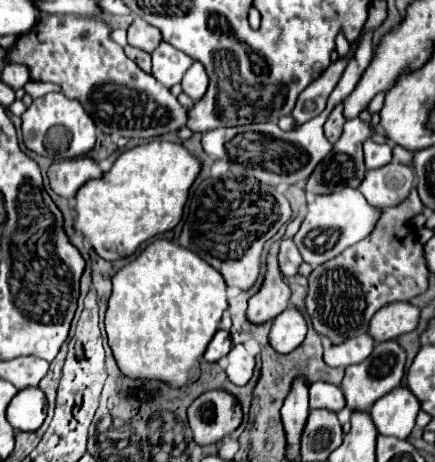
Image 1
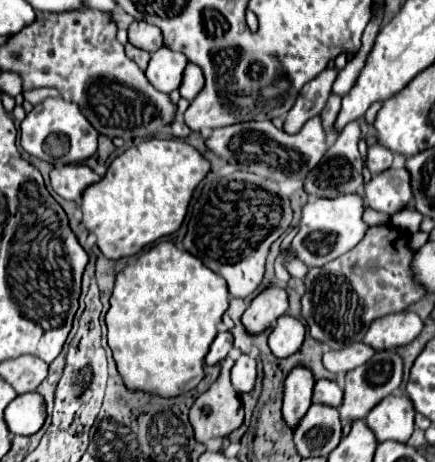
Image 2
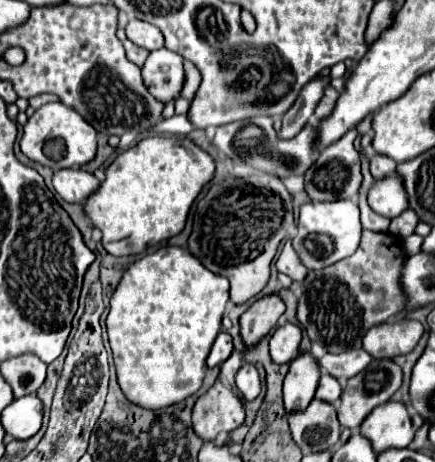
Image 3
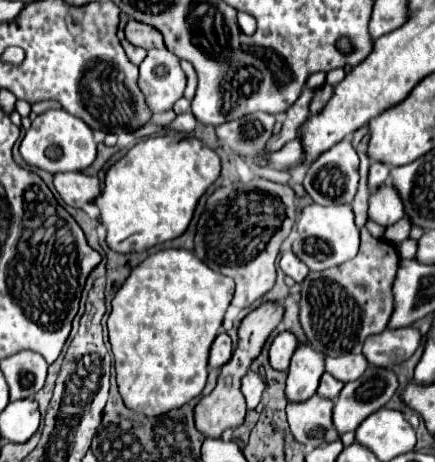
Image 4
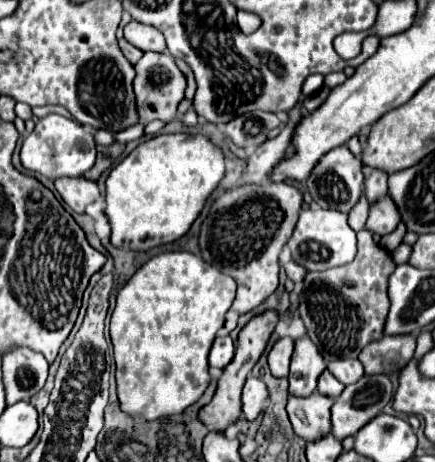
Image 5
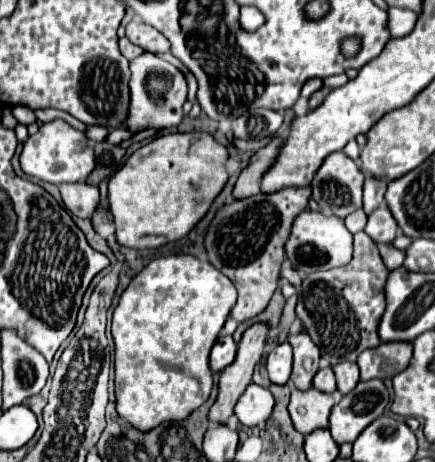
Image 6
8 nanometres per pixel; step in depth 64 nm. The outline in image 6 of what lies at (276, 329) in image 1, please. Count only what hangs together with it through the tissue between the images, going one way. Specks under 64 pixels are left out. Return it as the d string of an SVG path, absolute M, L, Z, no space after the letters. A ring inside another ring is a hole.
M288 342L276 346L276 350L266 360L268 378L272 384L286 384L292 374L292 348Z

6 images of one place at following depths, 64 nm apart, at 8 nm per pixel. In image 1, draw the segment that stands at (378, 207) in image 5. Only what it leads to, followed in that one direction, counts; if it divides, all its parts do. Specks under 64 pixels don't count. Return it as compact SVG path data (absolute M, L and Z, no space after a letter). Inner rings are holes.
M392 162L386 168L368 170L360 186L360 192L364 194L370 206L384 210L390 206L398 206L402 200L406 200L412 186L414 186L412 168Z

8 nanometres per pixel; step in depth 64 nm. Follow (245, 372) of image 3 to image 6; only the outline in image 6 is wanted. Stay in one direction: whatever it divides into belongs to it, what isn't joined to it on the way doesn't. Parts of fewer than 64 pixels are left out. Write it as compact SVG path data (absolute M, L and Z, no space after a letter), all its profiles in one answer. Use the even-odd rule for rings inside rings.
M250 384L246 388L246 392L240 396L234 414L240 420L240 424L254 428L254 426L262 426L274 408L274 396L270 394L270 390L258 386L258 384Z

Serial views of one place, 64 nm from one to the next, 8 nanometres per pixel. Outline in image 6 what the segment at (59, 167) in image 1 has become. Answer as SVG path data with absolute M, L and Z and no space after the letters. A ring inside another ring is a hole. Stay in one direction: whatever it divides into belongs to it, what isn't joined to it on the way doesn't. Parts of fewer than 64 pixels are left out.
M86 182L80 184L60 184L60 194L66 210L78 218L92 218L98 206L98 188Z

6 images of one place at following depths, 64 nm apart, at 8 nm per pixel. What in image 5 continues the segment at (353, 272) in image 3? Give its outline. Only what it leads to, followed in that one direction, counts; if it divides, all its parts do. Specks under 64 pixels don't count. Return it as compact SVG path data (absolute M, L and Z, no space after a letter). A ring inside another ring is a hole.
M362 230L358 232L358 254L350 264L324 272L308 272L304 276L298 316L302 318L310 340L320 348L320 354L324 354L324 360L358 358L366 344L384 336L382 328L390 308L386 288L394 268L396 264L390 254L374 244L368 230Z

